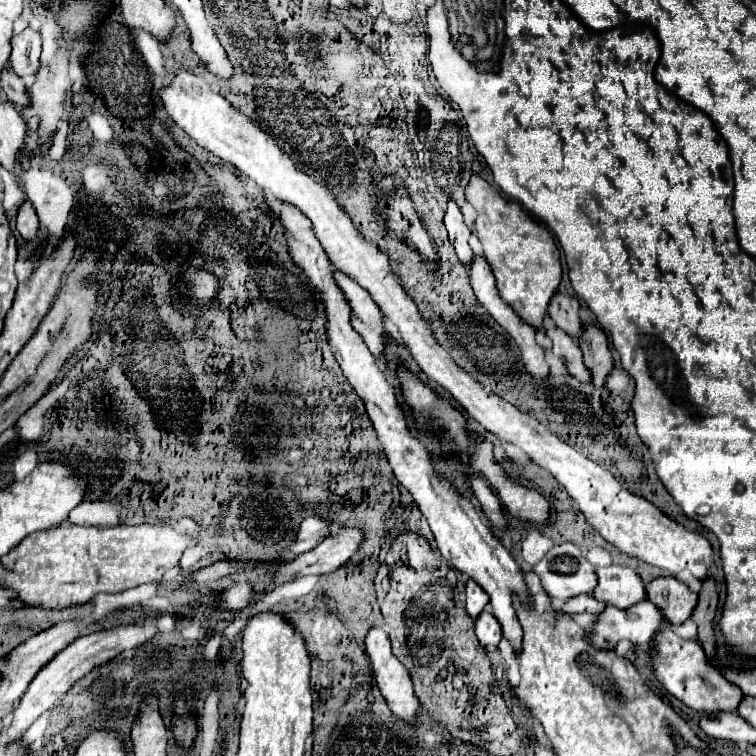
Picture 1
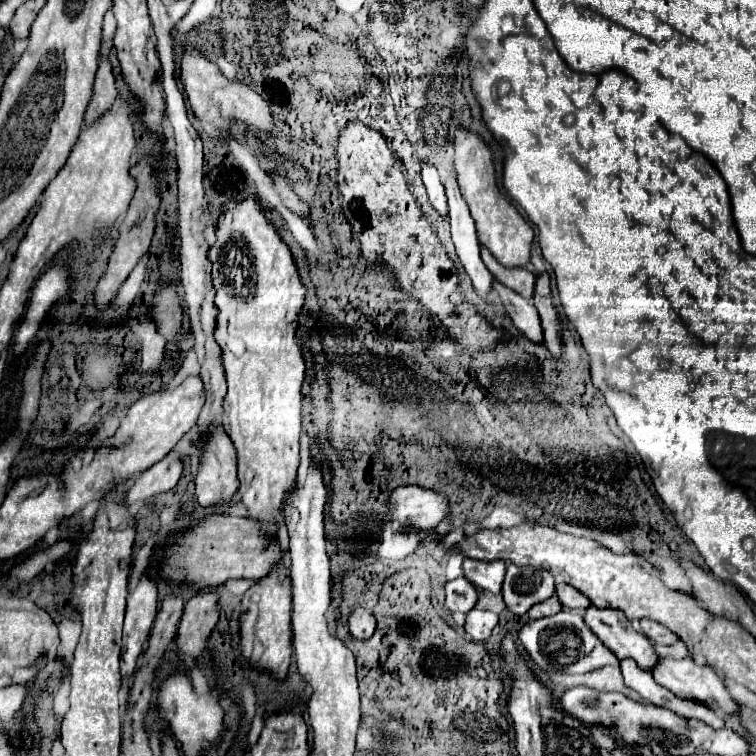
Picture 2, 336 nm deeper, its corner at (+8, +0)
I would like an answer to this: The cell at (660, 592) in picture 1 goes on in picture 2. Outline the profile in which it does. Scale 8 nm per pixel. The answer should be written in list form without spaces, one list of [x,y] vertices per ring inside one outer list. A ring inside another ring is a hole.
[[[642,619],[642,621],[640,621],[640,627],[642,627],[642,633],[644,633],[650,641],[654,641],[656,645],[672,645],[672,643],[678,641],[678,637],[672,635],[670,629],[666,629],[666,627],[662,627],[660,623],[654,623],[654,621],[650,621],[650,619]]]

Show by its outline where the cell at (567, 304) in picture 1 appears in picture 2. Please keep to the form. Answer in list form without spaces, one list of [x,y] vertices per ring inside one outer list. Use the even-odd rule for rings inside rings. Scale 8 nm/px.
[[[482,247],[480,253],[482,253],[482,259],[484,259],[486,267],[490,269],[490,273],[494,275],[496,281],[500,281],[508,289],[516,291],[524,299],[532,299],[534,297],[534,285],[536,285],[536,279],[538,279],[536,273],[532,273],[532,271],[528,271],[524,267],[514,267],[514,269],[502,267],[498,261],[492,259],[490,253],[486,253],[484,247]]]

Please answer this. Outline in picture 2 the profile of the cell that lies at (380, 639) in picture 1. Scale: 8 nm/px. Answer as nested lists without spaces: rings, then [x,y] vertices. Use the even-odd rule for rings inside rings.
[[[354,609],[348,617],[348,629],[354,639],[370,639],[376,629],[376,619],[366,609]]]

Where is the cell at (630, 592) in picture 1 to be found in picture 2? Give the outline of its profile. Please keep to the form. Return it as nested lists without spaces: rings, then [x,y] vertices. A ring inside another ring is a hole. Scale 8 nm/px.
[[[558,583],[556,585],[556,593],[558,593],[560,603],[566,609],[582,609],[582,611],[586,611],[592,605],[586,595],[582,595],[580,591],[576,591],[576,587],[572,587],[568,583]]]

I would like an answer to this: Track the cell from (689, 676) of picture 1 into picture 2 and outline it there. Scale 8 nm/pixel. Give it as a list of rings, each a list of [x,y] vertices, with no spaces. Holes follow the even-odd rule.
[[[588,607],[586,625],[610,647],[618,659],[634,659],[640,669],[654,671],[660,661],[660,655],[654,649],[654,643],[646,639],[640,631],[632,627],[632,621],[614,609]]]

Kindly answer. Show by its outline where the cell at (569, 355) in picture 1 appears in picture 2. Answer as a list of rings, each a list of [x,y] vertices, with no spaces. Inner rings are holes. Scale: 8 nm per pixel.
[[[494,281],[494,289],[498,291],[498,295],[506,307],[506,313],[510,315],[510,319],[514,321],[518,331],[522,335],[526,335],[532,343],[544,345],[542,323],[540,323],[540,315],[538,315],[534,303],[528,299],[522,299],[518,293],[510,291],[508,287],[502,287],[498,281]]]

